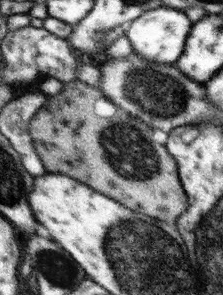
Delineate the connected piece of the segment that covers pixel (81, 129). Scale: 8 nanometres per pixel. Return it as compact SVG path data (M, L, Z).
M78 79L63 83L61 91L53 96L47 95L46 100L46 104L29 120L29 133L34 140L34 149L48 172L60 172L76 178L94 190L117 199L130 210L150 215L158 221L176 223L177 218L189 208L176 159L168 148L152 139L153 128L141 118L127 113L106 98L100 89Z

